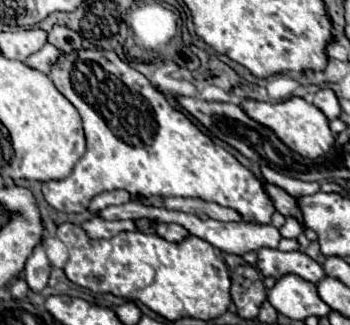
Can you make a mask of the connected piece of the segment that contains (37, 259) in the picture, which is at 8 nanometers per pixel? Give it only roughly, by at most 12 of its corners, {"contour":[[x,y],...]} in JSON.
{"contour":[[42,243],[26,261],[24,279],[34,293],[46,287],[52,269]]}

